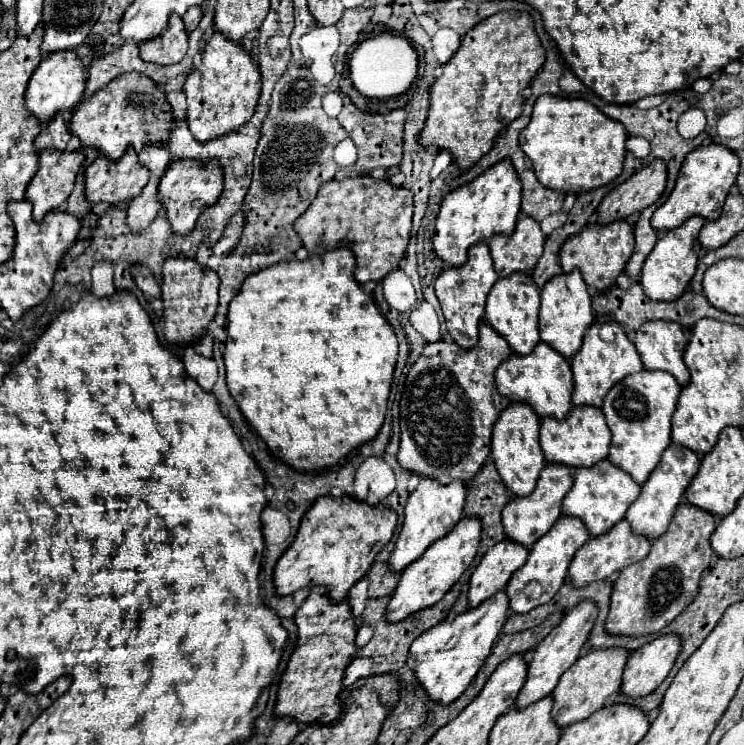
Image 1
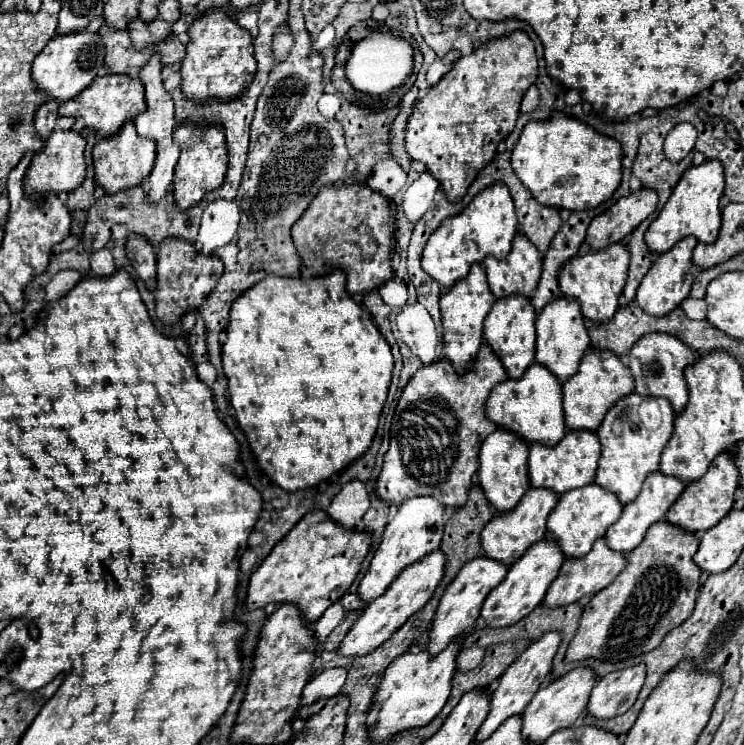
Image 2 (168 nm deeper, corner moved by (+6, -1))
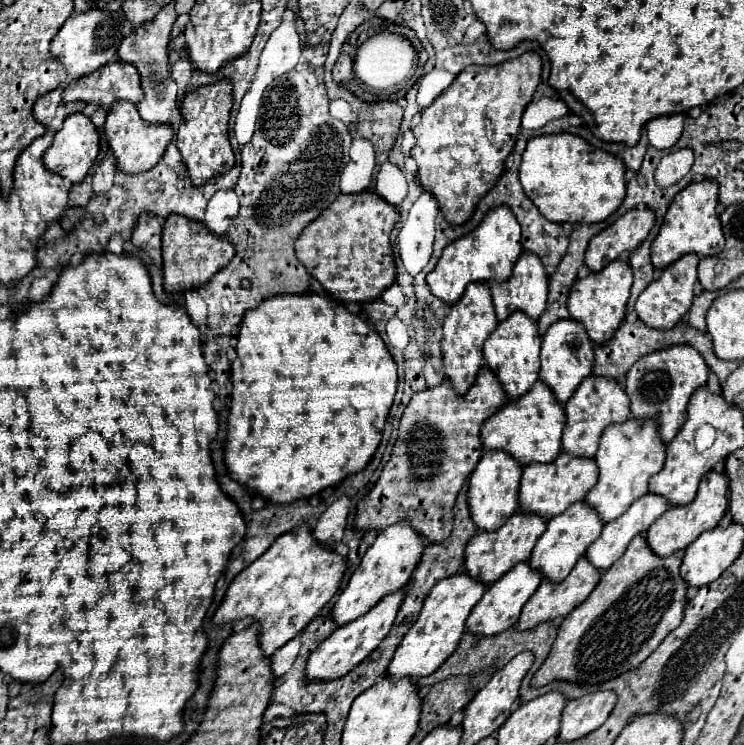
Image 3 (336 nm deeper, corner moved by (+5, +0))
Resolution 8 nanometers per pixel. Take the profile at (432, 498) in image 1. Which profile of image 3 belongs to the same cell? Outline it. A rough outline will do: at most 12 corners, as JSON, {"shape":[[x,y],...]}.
{"shape":[[406,522],[366,550],[330,618],[356,620],[402,590],[424,552]]}

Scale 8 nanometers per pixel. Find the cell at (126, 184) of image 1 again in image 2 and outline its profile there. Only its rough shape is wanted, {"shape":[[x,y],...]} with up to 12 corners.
{"shape":[[133,123],[93,147],[95,185],[107,195],[141,185],[155,143]]}

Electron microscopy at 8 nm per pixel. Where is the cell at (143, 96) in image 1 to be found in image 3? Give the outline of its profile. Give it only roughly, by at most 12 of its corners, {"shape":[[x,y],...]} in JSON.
{"shape":[[108,62],[76,78],[64,102],[110,108],[116,100],[142,100],[136,66]]}

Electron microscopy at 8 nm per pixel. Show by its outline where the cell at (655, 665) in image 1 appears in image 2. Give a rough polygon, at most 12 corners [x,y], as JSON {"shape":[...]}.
{"shape":[[643,663],[601,677],[589,715],[629,711],[645,683]]}

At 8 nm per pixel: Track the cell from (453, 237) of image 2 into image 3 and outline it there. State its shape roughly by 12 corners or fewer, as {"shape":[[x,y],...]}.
{"shape":[[508,206],[486,214],[444,248],[426,276],[456,304],[470,282],[506,282],[520,258],[520,224]]}

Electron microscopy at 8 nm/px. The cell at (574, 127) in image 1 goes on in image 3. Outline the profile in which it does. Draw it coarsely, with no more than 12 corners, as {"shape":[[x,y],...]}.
{"shape":[[574,134],[528,140],[526,196],[550,222],[594,224],[626,166]]}

